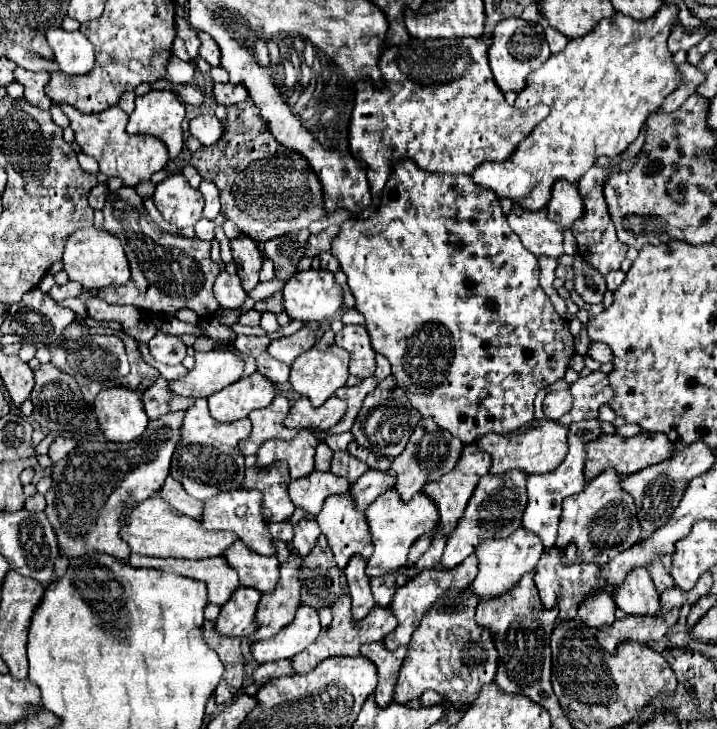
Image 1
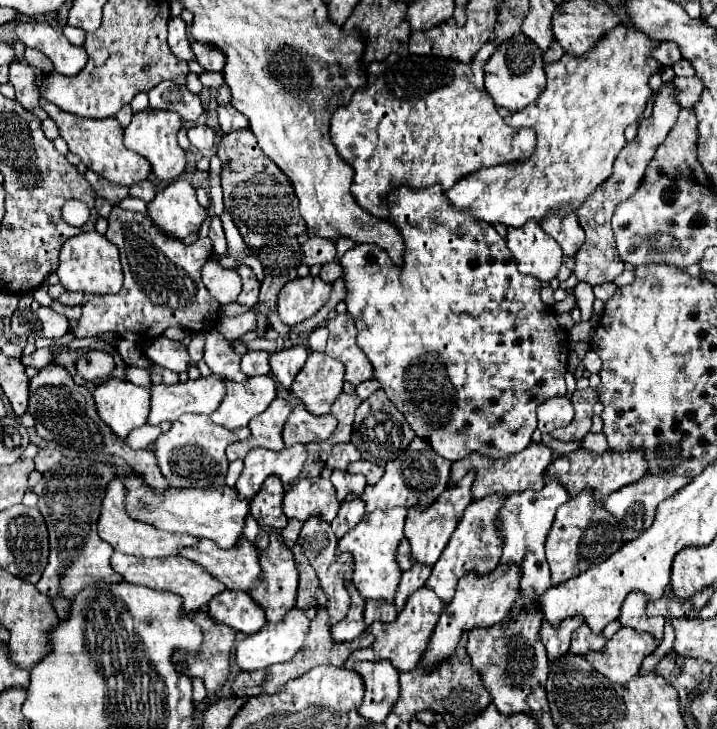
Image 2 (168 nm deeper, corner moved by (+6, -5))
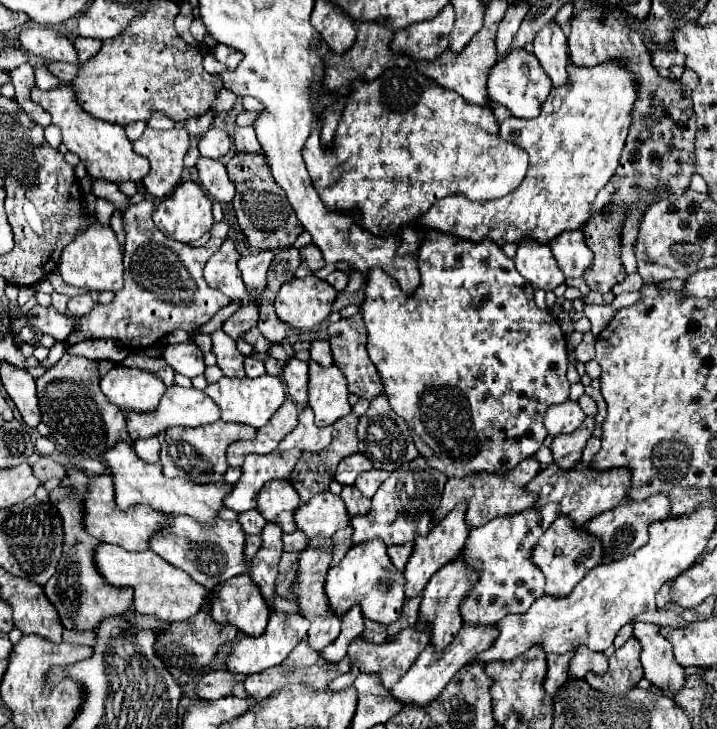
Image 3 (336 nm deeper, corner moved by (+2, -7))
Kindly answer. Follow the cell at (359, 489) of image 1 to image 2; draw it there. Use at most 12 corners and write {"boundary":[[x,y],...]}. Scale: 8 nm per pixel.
{"boundary":[[358,497],[342,503],[332,521],[340,539],[364,517],[364,503]]}

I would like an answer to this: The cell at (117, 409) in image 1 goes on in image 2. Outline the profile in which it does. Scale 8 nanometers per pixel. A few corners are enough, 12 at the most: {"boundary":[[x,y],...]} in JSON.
{"boundary":[[110,377],[94,389],[120,439],[148,419],[150,389]]}

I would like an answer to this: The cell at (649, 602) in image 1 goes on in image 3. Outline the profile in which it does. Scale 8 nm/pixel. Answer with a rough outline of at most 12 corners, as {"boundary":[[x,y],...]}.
{"boundary":[[634,621],[644,677],[674,695],[686,679],[658,625]]}

